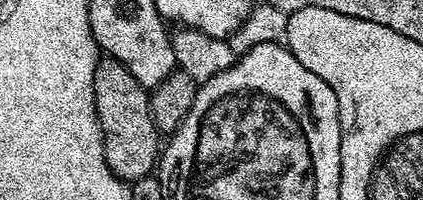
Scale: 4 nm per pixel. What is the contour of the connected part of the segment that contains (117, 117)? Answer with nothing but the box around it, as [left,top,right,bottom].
[93,56,163,184]

